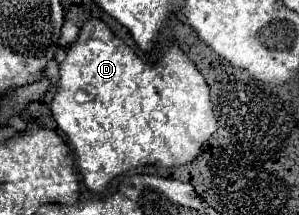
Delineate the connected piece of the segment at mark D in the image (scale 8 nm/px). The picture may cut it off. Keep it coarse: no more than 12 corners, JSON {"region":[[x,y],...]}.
{"region":[[88,20],[52,114],[84,184],[194,162],[218,130],[174,42]]}

